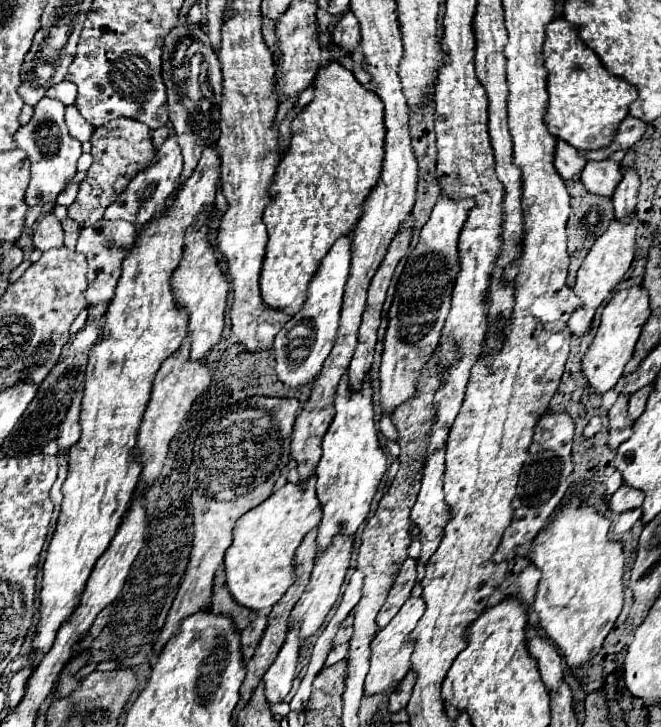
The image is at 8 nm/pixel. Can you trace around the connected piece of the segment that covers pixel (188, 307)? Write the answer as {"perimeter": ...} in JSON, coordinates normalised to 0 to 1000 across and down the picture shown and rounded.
{"perimeter":[[[306,311],[306,314],[293,314],[281,322],[275,358],[257,382],[257,393],[260,393],[260,404],[266,410],[266,418],[272,421],[272,426],[281,426],[281,432],[284,432],[281,454],[290,462],[287,495],[293,495],[293,498],[312,492],[312,487],[333,470],[333,462],[339,454],[342,410],[345,410],[345,396],[348,396],[336,371],[330,369],[321,341],[315,336],[315,316],[318,316],[315,311]]]}

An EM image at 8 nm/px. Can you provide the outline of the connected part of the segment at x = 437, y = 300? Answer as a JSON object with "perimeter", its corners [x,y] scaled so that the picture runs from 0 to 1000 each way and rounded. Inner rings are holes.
{"perimeter":[[[663,272],[648,305],[635,316],[635,330],[620,349],[611,374],[599,391],[599,404],[587,429],[587,454],[581,465],[575,503],[575,561],[578,569],[596,567],[629,542],[638,506],[660,481],[666,451],[681,426],[684,393],[693,377],[693,322],[705,305],[714,272],[687,278]]]}

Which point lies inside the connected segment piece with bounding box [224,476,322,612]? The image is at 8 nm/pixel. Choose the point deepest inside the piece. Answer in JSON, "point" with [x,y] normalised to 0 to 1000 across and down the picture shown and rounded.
{"point":[392,777]}

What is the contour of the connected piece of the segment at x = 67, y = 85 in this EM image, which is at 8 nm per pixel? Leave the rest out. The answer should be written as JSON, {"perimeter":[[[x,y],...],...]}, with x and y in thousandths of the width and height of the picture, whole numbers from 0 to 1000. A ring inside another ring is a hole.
{"perimeter":[[[94,110],[91,116],[79,118],[76,124],[70,124],[70,132],[73,135],[82,135],[82,138],[91,138],[97,140],[100,146],[103,143],[112,143],[112,135],[115,135],[115,116],[103,113],[103,110]]]}

